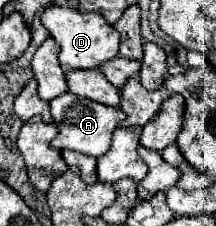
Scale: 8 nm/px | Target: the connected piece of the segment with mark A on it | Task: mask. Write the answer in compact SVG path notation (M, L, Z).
M63 93L55 99L49 101L51 105L51 115L53 115L53 123L57 125L59 133L53 139L53 147L57 149L73 149L79 153L87 153L91 157L101 157L103 153L109 151L111 147L111 135L115 131L115 127L119 125L119 121L123 121L123 111L117 107L107 107L95 101L87 101L79 95L73 93Z

